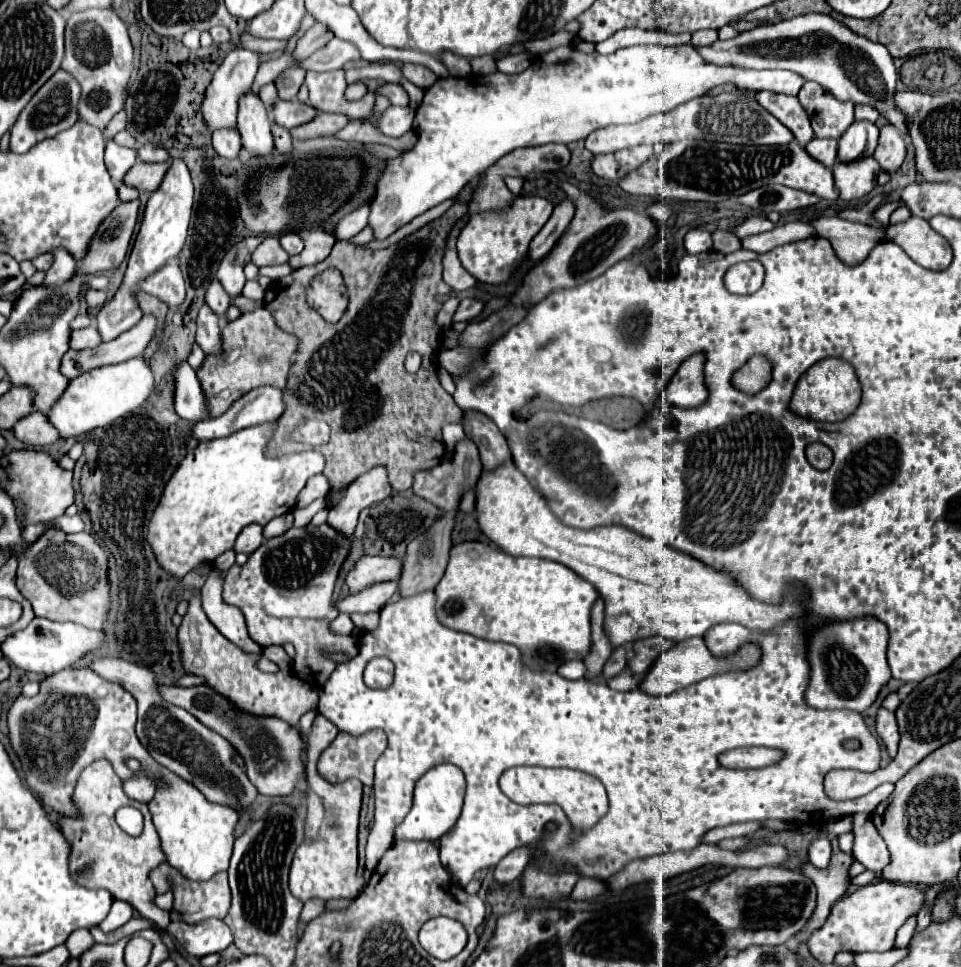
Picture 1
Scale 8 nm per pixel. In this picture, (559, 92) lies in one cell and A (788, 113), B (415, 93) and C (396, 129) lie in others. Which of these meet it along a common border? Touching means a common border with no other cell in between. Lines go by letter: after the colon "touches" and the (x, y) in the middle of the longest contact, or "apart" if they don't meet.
A: touches (777, 92)
B: touches (421, 101)
C: touches (413, 120)

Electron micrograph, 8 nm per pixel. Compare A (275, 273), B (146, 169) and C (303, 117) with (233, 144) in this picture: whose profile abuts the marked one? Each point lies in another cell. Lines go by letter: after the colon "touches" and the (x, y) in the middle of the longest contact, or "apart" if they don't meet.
A: apart
B: apart
C: apart

